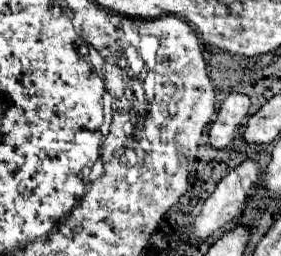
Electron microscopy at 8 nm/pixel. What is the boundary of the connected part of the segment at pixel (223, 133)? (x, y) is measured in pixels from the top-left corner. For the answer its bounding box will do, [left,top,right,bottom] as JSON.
[209,93,249,147]

